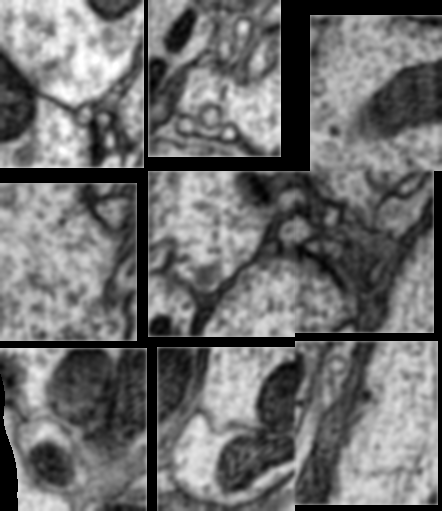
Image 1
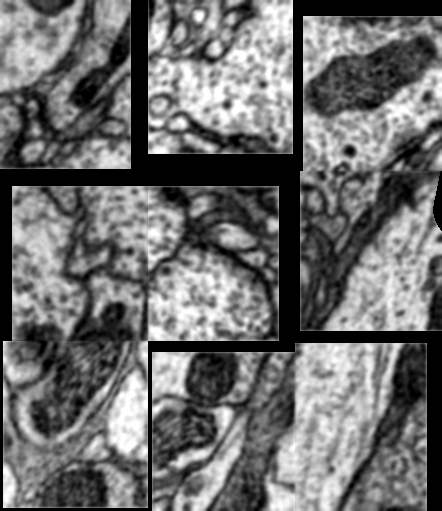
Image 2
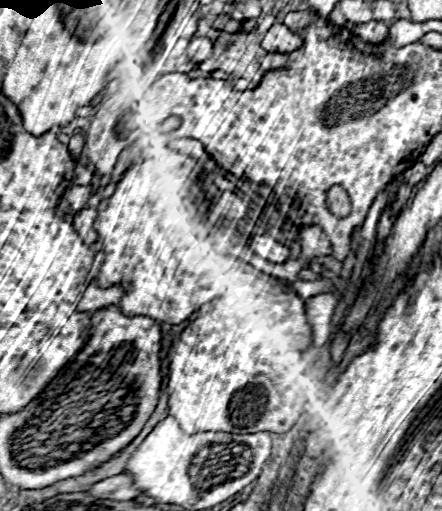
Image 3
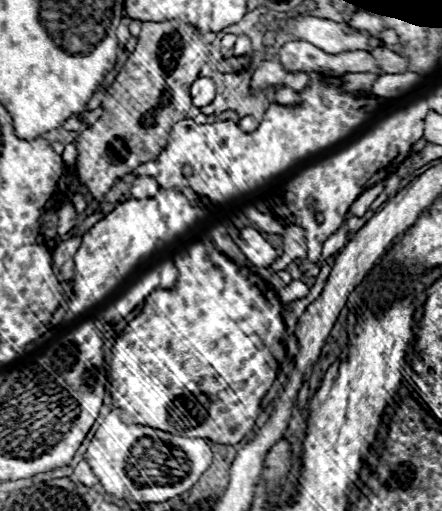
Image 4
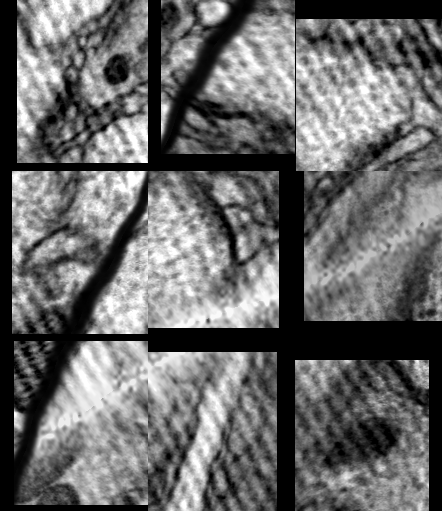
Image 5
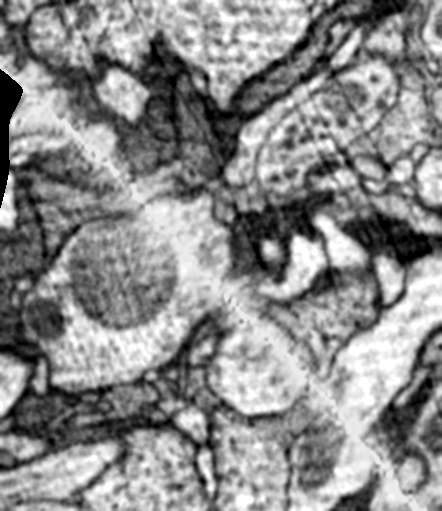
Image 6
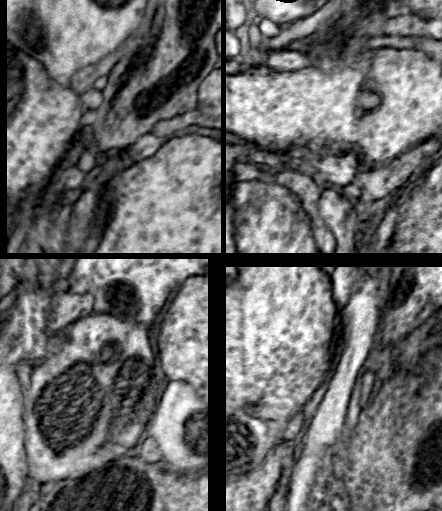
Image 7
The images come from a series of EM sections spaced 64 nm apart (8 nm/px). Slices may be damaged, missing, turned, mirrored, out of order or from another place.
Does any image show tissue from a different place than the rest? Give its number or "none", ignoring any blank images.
6

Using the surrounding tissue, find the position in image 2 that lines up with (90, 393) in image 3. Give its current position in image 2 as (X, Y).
(84, 343)

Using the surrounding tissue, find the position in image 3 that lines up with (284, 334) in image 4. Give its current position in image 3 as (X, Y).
(309, 323)

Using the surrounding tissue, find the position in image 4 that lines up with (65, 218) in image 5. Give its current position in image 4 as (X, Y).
(55, 319)

